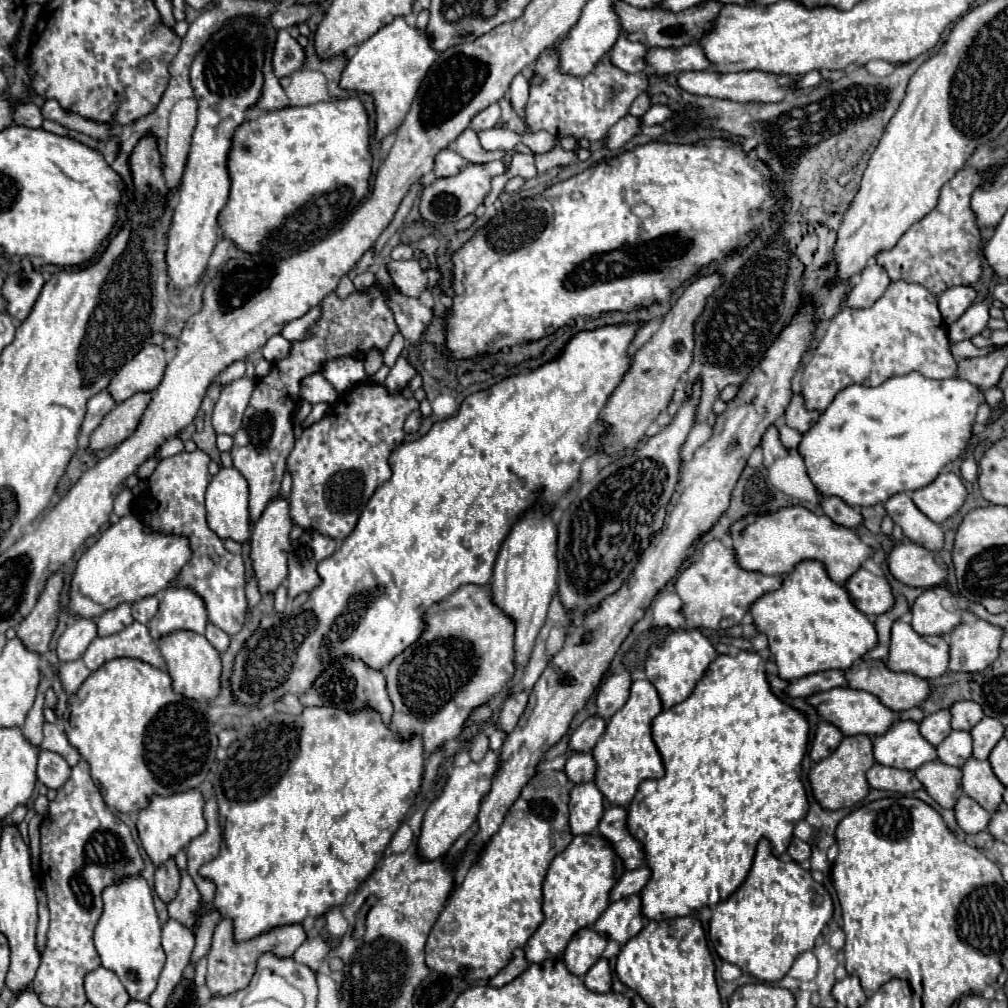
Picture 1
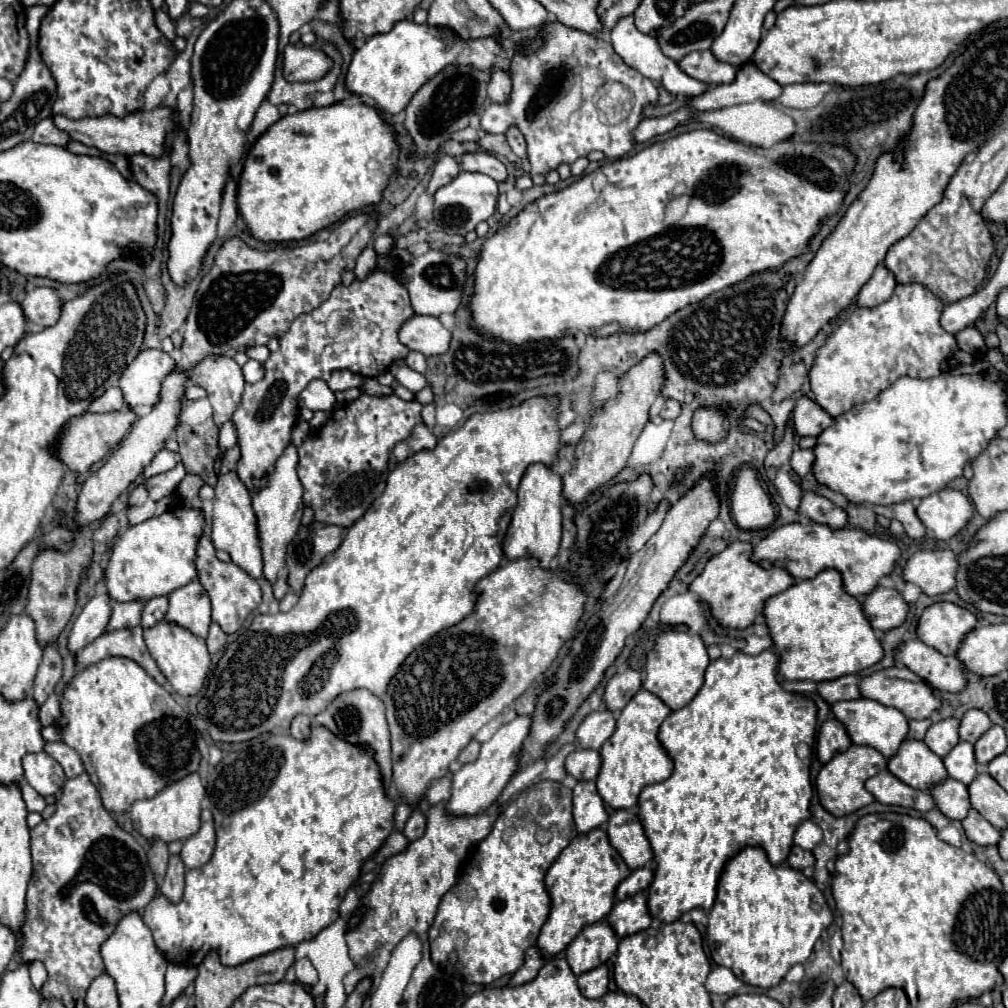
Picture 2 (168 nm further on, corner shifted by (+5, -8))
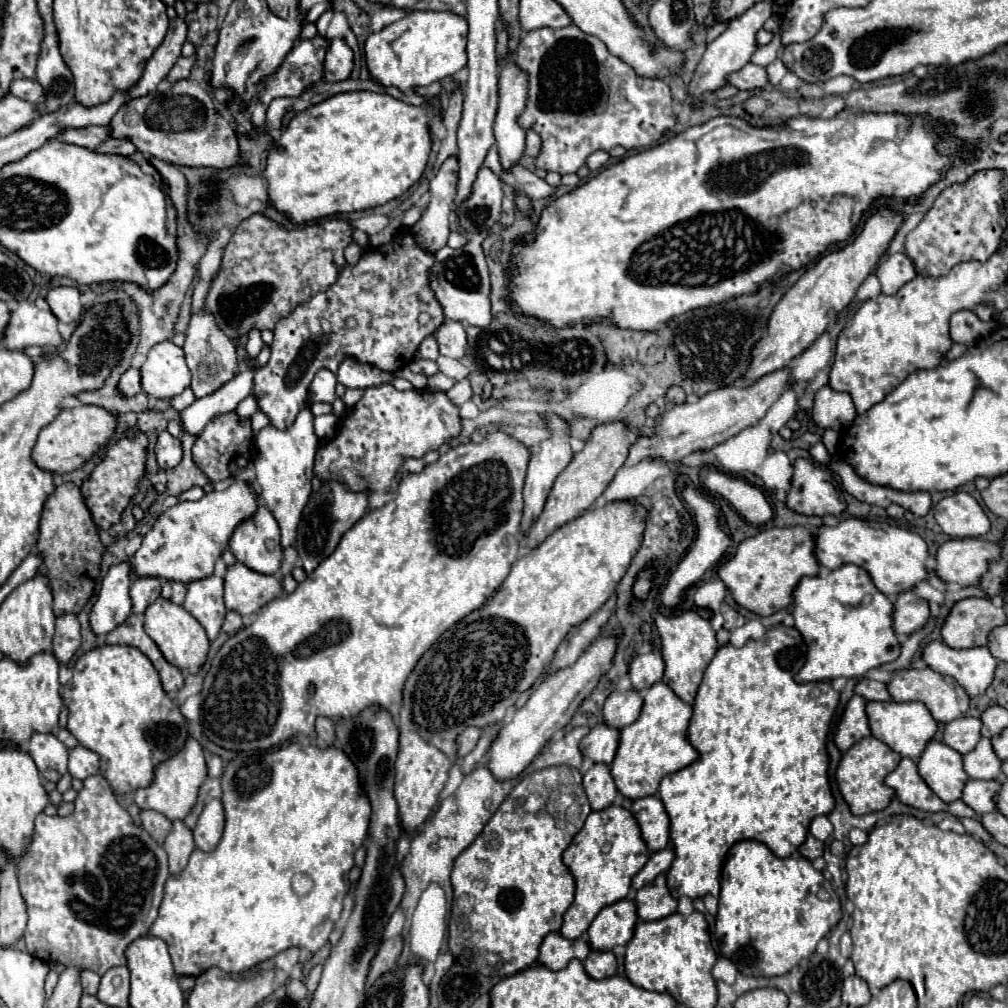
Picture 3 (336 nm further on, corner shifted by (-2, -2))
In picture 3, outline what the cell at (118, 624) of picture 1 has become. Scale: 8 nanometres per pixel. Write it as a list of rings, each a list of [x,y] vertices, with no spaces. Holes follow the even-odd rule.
[[[134,578],[130,584],[132,614],[144,614],[146,608],[160,598],[160,580],[158,578]]]

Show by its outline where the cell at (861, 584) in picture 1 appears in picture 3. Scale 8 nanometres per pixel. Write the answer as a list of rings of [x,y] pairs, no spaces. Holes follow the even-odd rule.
[[[914,590],[900,592],[894,600],[894,612],[892,612],[892,624],[894,632],[908,636],[924,626],[926,618],[930,616],[928,602],[916,596]]]

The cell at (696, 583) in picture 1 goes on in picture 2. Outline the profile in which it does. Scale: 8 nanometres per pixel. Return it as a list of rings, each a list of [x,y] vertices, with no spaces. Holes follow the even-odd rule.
[[[733,542],[721,554],[713,556],[703,574],[697,576],[691,584],[691,590],[697,592],[703,602],[711,606],[711,614],[721,622],[725,628],[747,628],[751,626],[757,616],[763,614],[765,600],[773,594],[779,594],[795,584],[795,578],[781,570],[779,566],[763,568],[759,562],[751,560],[753,546],[749,542]]]

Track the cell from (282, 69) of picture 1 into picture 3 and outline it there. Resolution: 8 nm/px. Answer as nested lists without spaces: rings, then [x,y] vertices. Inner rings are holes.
[[[340,38],[328,40],[328,52],[324,60],[324,80],[340,82],[346,80],[352,72],[352,50]]]

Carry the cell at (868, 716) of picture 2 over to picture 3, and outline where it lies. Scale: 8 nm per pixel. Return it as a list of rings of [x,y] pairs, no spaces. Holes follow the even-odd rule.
[[[892,700],[866,702],[866,716],[868,716],[872,736],[888,744],[900,756],[908,756],[912,760],[916,760],[922,754],[924,746],[932,740],[936,732],[936,720],[930,716],[926,706],[920,702],[892,702]]]

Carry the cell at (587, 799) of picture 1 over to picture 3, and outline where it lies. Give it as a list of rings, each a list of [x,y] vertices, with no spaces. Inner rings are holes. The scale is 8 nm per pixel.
[[[594,764],[586,774],[584,774],[584,792],[590,800],[590,808],[594,812],[600,812],[604,808],[608,808],[618,790],[616,790],[616,784],[610,776],[610,766],[606,764]]]

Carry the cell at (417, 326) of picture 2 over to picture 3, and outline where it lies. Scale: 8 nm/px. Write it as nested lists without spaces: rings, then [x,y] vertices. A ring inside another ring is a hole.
[[[444,322],[436,332],[434,338],[438,342],[440,354],[448,358],[462,358],[466,352],[466,332],[460,322]]]

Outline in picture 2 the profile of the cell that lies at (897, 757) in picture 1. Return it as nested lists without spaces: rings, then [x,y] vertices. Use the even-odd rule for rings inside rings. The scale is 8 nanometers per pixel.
[[[905,740],[899,752],[889,758],[887,768],[917,790],[931,790],[935,784],[947,780],[943,758],[933,754],[927,744],[919,740]]]

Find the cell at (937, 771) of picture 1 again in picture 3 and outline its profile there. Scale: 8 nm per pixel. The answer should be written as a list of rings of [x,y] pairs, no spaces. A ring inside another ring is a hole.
[[[968,780],[962,790],[962,802],[970,806],[978,816],[996,810],[994,792],[1000,784],[996,780]]]

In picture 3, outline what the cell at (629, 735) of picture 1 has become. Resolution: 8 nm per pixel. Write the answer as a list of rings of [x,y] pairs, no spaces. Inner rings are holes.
[[[656,682],[644,692],[644,704],[638,720],[620,730],[620,744],[616,758],[610,766],[616,788],[622,796],[638,800],[658,792],[658,784],[664,776],[674,774],[698,758],[698,752],[686,740],[688,720],[692,706],[682,702],[666,684]]]

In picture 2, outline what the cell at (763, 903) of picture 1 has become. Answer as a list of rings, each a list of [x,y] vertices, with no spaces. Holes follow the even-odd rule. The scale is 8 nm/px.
[[[747,846],[739,850],[723,868],[715,904],[709,912],[707,946],[715,964],[731,968],[733,974],[745,984],[771,988],[783,980],[783,976],[791,966],[805,962],[811,956],[817,938],[831,922],[833,914],[813,880],[805,878],[801,870],[793,870],[787,864],[773,866],[763,848]]]

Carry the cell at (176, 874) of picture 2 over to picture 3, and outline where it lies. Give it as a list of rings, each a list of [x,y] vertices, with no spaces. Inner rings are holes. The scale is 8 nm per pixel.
[[[176,820],[172,824],[172,832],[166,836],[166,842],[164,842],[164,850],[170,860],[170,874],[172,876],[178,876],[186,868],[188,858],[194,852],[194,848],[196,846],[192,840],[192,832],[184,826],[182,820]]]

